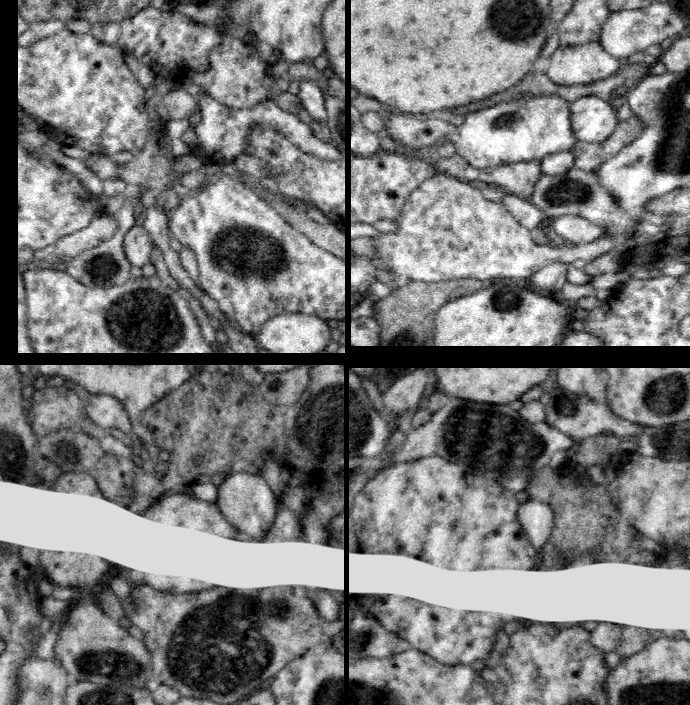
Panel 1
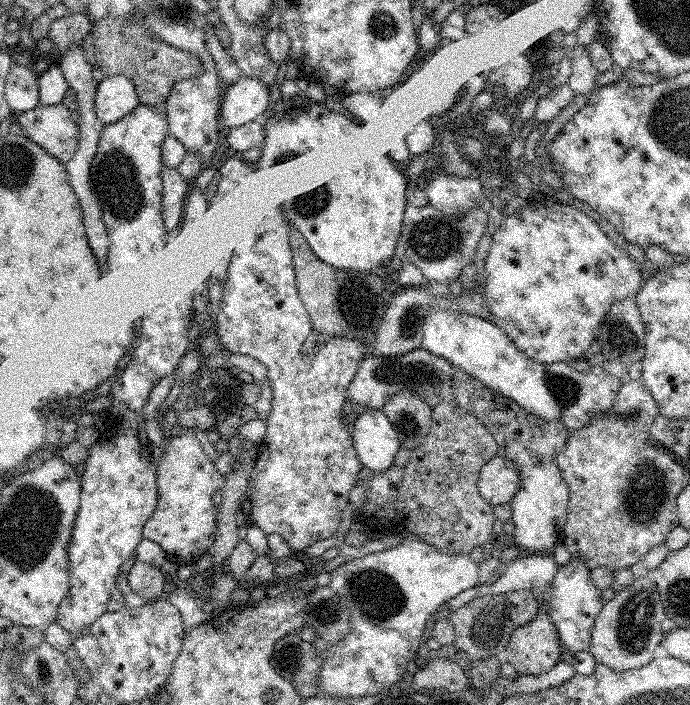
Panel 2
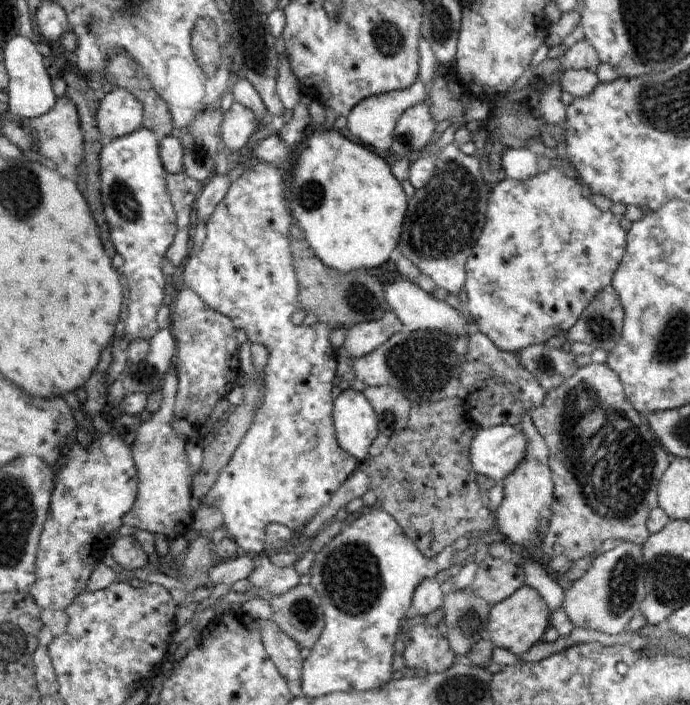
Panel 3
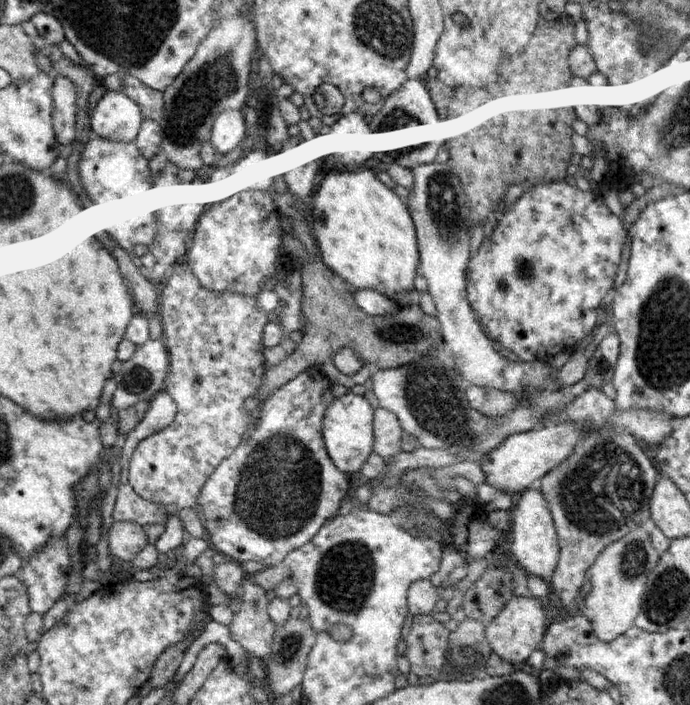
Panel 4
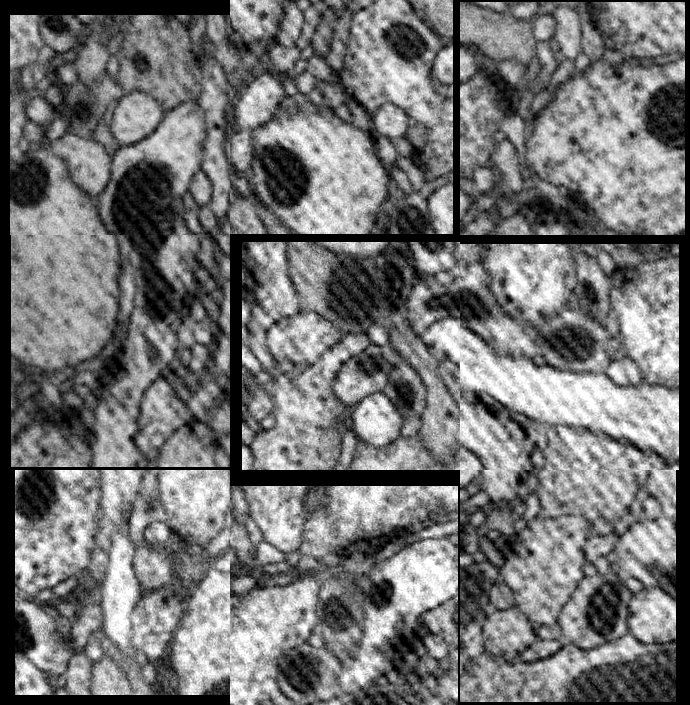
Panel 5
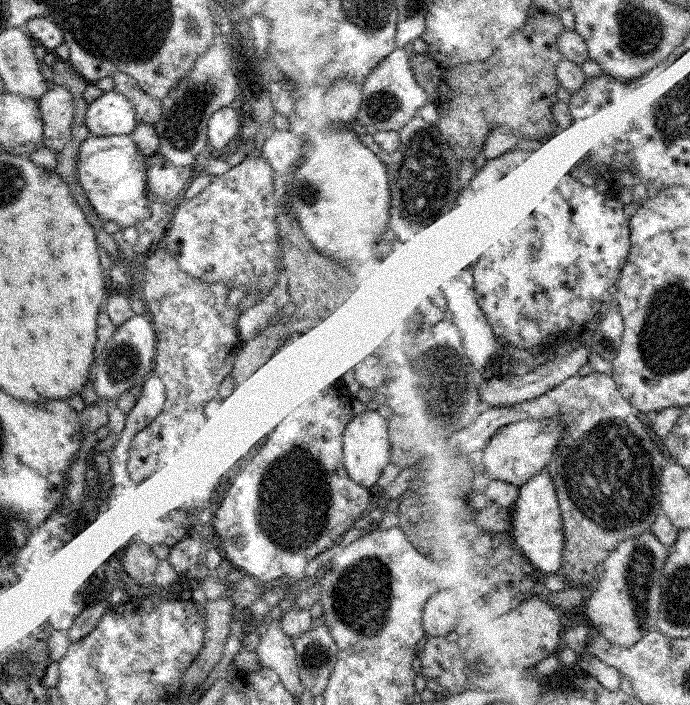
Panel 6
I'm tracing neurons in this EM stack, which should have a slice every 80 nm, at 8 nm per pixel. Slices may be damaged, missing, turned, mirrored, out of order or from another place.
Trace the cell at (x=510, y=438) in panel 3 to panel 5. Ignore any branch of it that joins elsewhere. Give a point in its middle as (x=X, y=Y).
(x=375, y=499)

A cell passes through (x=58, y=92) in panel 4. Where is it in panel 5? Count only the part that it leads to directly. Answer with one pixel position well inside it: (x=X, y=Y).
(x=91, y=169)

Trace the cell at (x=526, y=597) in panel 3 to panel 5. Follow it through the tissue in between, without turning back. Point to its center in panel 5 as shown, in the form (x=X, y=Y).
(x=507, y=634)

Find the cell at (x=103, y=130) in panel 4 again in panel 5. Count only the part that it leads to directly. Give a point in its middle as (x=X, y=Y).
(x=137, y=116)

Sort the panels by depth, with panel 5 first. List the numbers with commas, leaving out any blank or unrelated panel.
5, 2, 3, 1, 6, 4

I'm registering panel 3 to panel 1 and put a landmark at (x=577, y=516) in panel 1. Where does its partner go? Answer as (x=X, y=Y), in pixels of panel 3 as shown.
(x=516, y=123)

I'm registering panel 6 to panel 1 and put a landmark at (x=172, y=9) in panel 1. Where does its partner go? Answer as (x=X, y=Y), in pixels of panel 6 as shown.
(x=21, y=550)

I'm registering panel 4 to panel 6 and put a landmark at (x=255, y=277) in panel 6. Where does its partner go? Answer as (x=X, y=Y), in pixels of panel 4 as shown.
(x=272, y=299)

